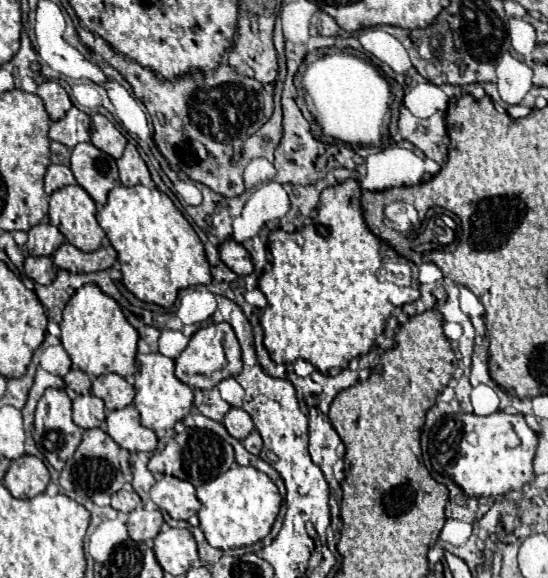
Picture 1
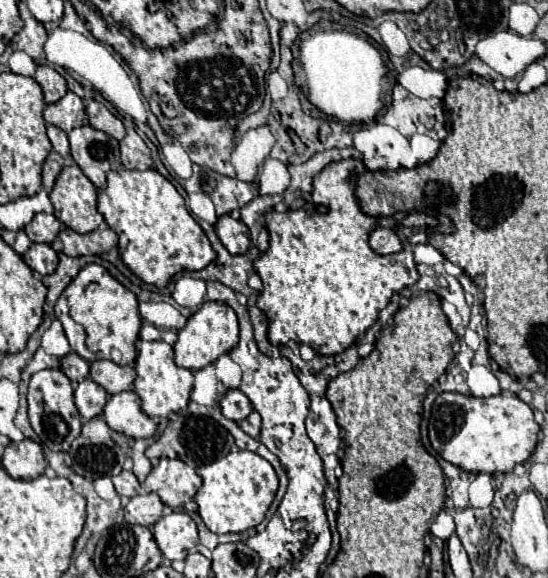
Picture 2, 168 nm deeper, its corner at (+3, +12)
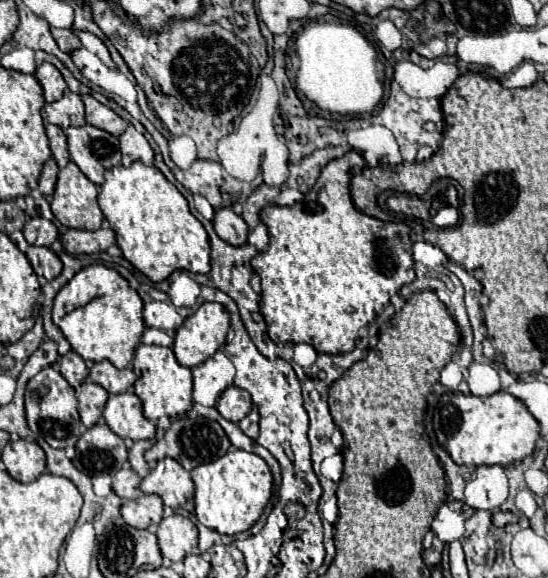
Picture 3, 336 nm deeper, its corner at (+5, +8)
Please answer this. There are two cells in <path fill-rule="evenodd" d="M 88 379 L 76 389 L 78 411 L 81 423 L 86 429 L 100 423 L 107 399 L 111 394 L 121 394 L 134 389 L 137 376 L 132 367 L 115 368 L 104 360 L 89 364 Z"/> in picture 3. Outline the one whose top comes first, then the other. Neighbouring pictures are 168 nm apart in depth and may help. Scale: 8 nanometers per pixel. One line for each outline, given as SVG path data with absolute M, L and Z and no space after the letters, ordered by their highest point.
M104 360L91 363L89 367L88 379L105 388L110 395L121 394L129 389L134 389L137 376L131 366L119 369L115 368L108 360Z
M90 379L84 380L76 389L76 398L78 401L78 411L81 423L86 429L100 423L103 410L107 404L110 394L99 384L95 384Z

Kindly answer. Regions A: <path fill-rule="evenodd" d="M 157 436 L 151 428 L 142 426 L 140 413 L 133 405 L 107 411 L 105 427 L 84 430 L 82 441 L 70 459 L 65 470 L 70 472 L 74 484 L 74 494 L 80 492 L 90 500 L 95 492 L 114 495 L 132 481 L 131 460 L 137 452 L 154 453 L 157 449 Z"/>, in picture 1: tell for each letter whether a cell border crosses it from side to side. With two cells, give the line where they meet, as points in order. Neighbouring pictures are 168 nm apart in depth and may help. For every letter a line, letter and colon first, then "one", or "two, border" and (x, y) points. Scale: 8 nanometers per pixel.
A: two, border (104, 428), (120, 446), (124, 447), (132, 455)

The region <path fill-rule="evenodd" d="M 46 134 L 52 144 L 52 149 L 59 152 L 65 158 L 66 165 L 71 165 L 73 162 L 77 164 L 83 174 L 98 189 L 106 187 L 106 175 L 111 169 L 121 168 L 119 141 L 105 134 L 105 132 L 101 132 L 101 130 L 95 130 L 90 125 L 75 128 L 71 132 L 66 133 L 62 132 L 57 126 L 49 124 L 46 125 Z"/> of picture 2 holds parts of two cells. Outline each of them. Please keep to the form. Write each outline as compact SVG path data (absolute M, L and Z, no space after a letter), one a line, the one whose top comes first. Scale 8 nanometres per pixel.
M52 124L46 125L46 134L52 144L52 149L59 152L65 158L66 165L73 163L70 157L70 143L68 140L68 133L62 132L57 126Z
M90 125L69 132L68 140L72 161L96 188L105 188L107 173L121 168L119 141Z

